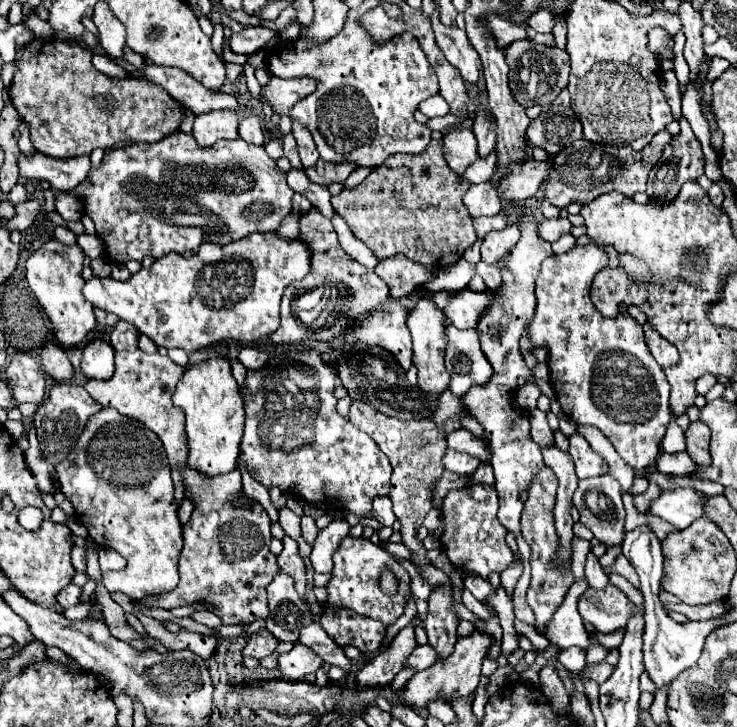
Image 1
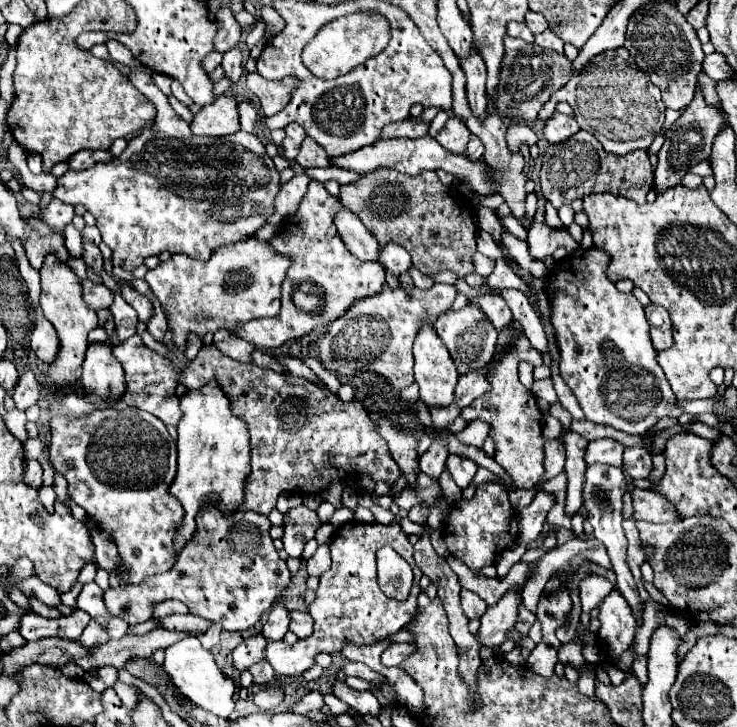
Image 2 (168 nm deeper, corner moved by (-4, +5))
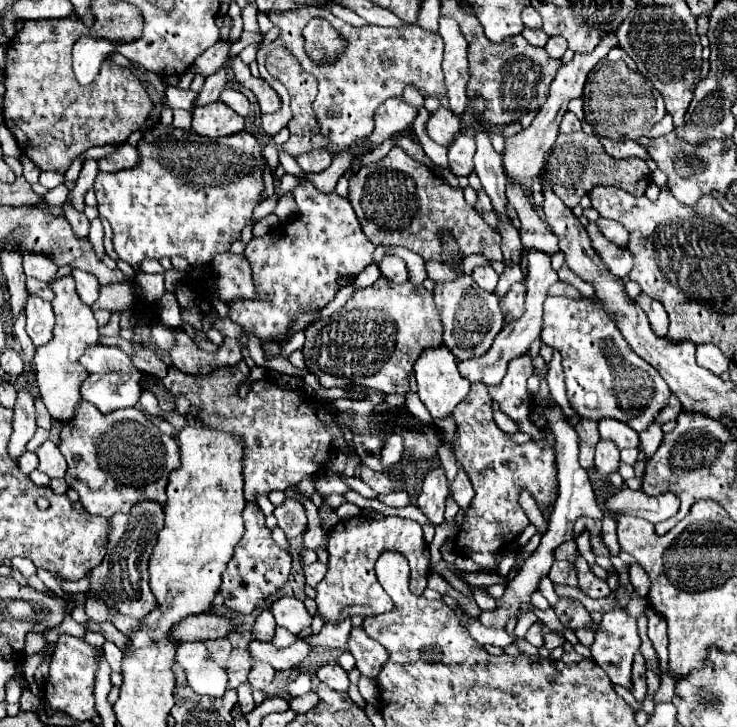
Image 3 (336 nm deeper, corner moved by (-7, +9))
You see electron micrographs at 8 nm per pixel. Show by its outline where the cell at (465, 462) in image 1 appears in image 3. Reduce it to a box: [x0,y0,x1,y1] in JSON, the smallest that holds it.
[452,467,474,509]

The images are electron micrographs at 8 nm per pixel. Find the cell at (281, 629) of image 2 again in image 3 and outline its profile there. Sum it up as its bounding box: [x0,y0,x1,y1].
[252,609,276,641]

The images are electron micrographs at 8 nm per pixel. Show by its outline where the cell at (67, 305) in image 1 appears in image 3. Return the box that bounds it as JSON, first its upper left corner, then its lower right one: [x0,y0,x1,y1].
[34,275,100,419]

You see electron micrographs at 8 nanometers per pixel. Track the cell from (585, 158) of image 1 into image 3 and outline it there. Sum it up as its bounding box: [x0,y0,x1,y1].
[542,131,652,207]

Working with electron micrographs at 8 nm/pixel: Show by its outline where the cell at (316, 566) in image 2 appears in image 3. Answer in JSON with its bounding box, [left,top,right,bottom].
[304,563,328,587]

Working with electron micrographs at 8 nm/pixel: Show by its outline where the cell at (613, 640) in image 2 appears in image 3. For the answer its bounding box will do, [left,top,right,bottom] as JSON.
[590,607,640,689]

